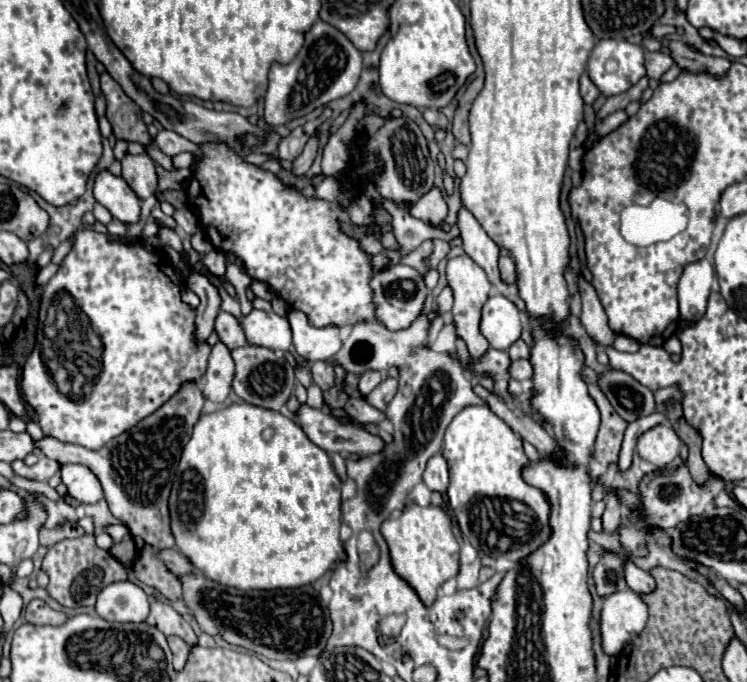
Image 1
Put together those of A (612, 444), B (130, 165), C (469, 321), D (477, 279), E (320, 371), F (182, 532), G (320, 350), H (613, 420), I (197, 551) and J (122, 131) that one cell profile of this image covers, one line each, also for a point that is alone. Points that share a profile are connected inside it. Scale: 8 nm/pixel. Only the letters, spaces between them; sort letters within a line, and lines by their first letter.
A H
B
C D
E
F I
G
J

